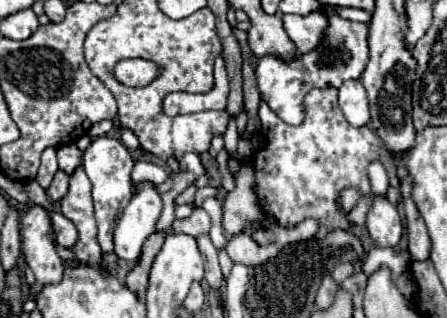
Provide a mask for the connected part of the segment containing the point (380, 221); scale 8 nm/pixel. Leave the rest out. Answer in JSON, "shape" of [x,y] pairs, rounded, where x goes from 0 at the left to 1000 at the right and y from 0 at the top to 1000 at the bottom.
{"shape":[[[837,616],[819,692],[828,748],[846,774],[886,774],[899,742],[899,686],[886,642],[868,635],[864,616]]]}

